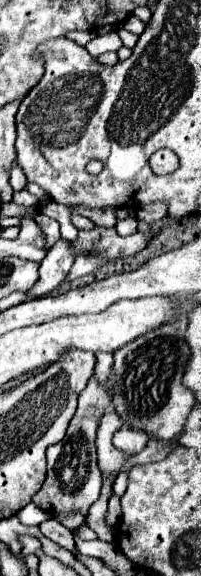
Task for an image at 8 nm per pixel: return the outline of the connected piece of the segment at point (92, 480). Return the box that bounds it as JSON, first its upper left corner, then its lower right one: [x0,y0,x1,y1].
[32,376,112,514]

